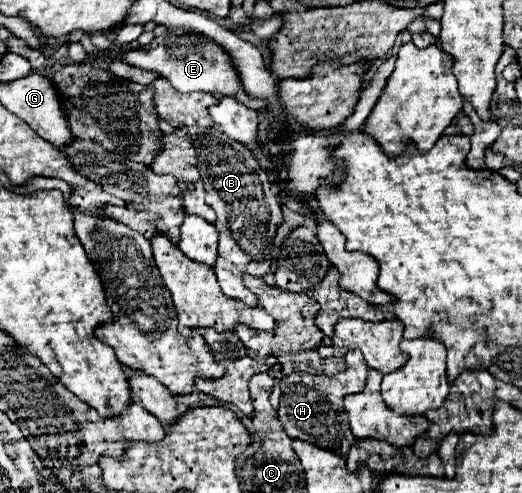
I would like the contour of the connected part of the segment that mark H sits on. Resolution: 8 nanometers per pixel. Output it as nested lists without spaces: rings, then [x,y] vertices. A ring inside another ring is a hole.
[[[349,350],[347,356],[347,370],[335,376],[313,376],[305,372],[295,372],[281,380],[281,404],[279,404],[279,420],[285,432],[297,440],[305,440],[325,450],[343,450],[337,452],[339,456],[347,458],[351,446],[355,444],[355,436],[349,430],[349,420],[345,414],[343,398],[347,394],[357,394],[365,388],[365,380],[369,374],[369,366],[365,358],[357,350]]]

